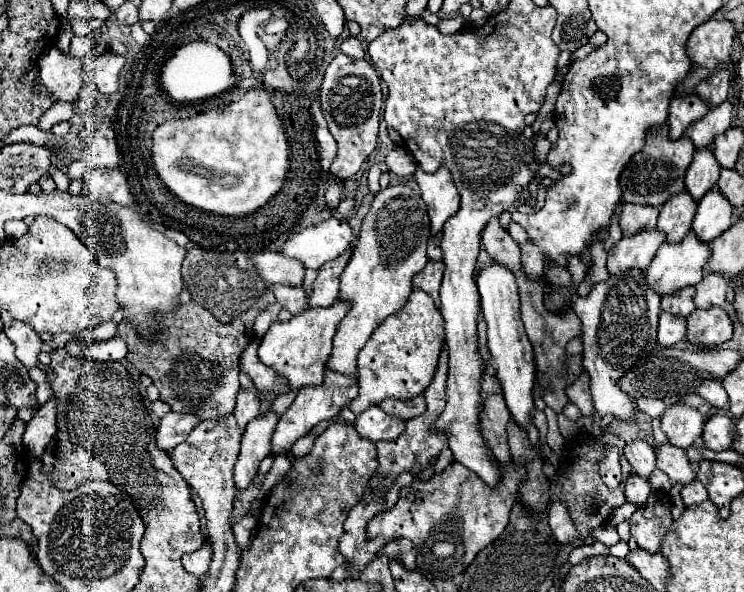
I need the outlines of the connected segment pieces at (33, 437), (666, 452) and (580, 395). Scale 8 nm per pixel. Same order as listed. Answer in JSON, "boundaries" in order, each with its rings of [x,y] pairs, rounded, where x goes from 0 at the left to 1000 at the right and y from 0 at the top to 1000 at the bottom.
{"boundaries":[[[[69,669],[66,679],[60,679],[50,693],[50,703],[44,703],[42,713],[36,713],[36,726],[31,733],[31,753],[50,774],[60,764],[63,747],[77,730],[74,696],[77,696],[77,676],[74,676],[74,669]]],[[[891,750],[883,760],[883,791],[891,794],[905,814],[913,814],[918,821],[929,818],[937,807],[937,801],[926,784],[923,767],[915,757],[907,757],[902,750]]],[[[781,632],[781,635],[762,655],[762,669],[765,669],[765,676],[781,693],[781,699],[786,699],[786,703],[800,699],[797,672],[794,672],[794,662],[792,662],[792,635],[789,635],[789,632]]]]}

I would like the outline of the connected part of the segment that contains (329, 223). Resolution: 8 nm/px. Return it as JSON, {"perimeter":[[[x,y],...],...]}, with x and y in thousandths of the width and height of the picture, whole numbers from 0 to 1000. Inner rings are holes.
{"perimeter":[[[442,368],[429,378],[413,382],[383,409],[380,429],[405,439],[413,453],[431,453],[437,443],[469,426],[477,395],[464,372]]]}

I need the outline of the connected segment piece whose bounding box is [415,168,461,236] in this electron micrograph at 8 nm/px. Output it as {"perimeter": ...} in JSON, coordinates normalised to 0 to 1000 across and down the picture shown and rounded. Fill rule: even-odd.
{"perimeter":[[[560,284],[558,304],[566,318],[566,334],[574,345],[574,358],[579,368],[579,395],[587,399],[595,389],[598,372],[614,361],[620,331],[601,284],[590,284],[582,294],[574,294],[566,284]]]}

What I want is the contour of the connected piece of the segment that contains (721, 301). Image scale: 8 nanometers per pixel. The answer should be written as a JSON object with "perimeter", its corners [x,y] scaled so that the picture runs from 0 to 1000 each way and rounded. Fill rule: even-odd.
{"perimeter":[[[950,463],[937,483],[934,483],[934,500],[931,510],[937,520],[974,520],[977,514],[977,473],[969,463]]]}

